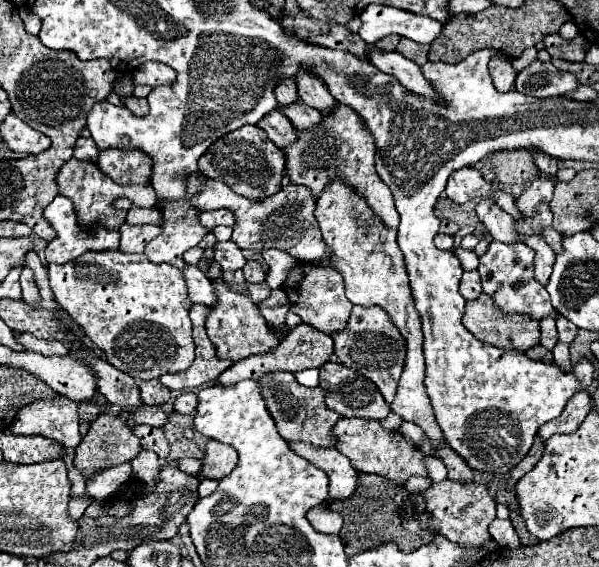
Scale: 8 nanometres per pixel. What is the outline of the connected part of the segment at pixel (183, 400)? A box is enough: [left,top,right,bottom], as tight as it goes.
[175,393,197,413]

